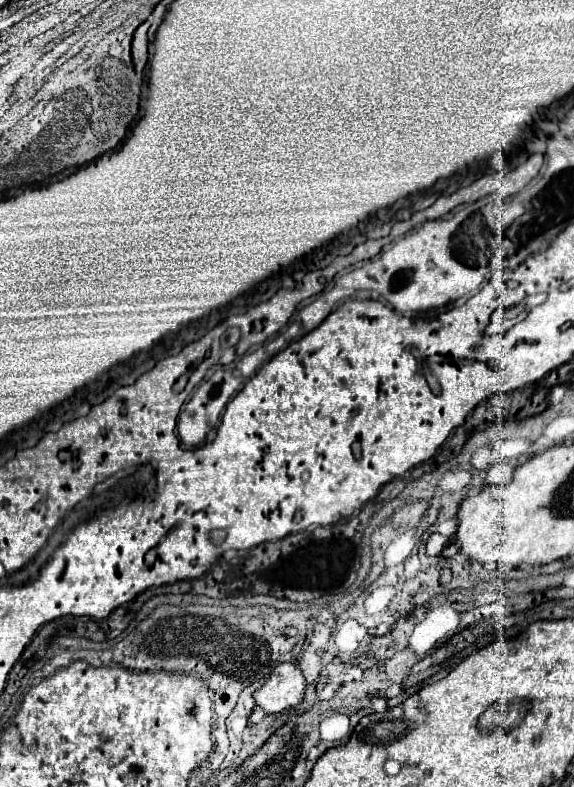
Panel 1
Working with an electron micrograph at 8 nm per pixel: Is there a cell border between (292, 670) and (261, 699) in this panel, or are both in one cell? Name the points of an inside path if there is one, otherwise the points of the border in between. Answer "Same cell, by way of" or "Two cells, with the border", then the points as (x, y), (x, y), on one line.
Same cell, by way of (274, 694)

